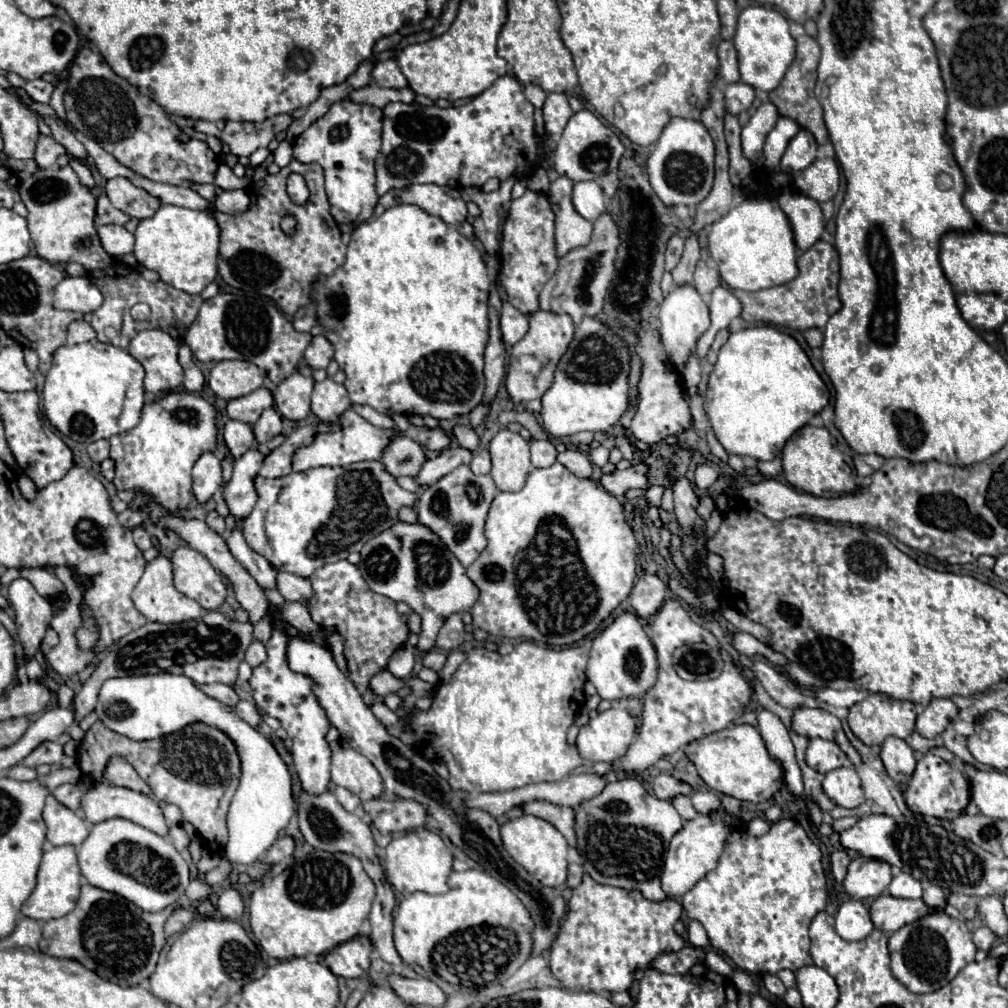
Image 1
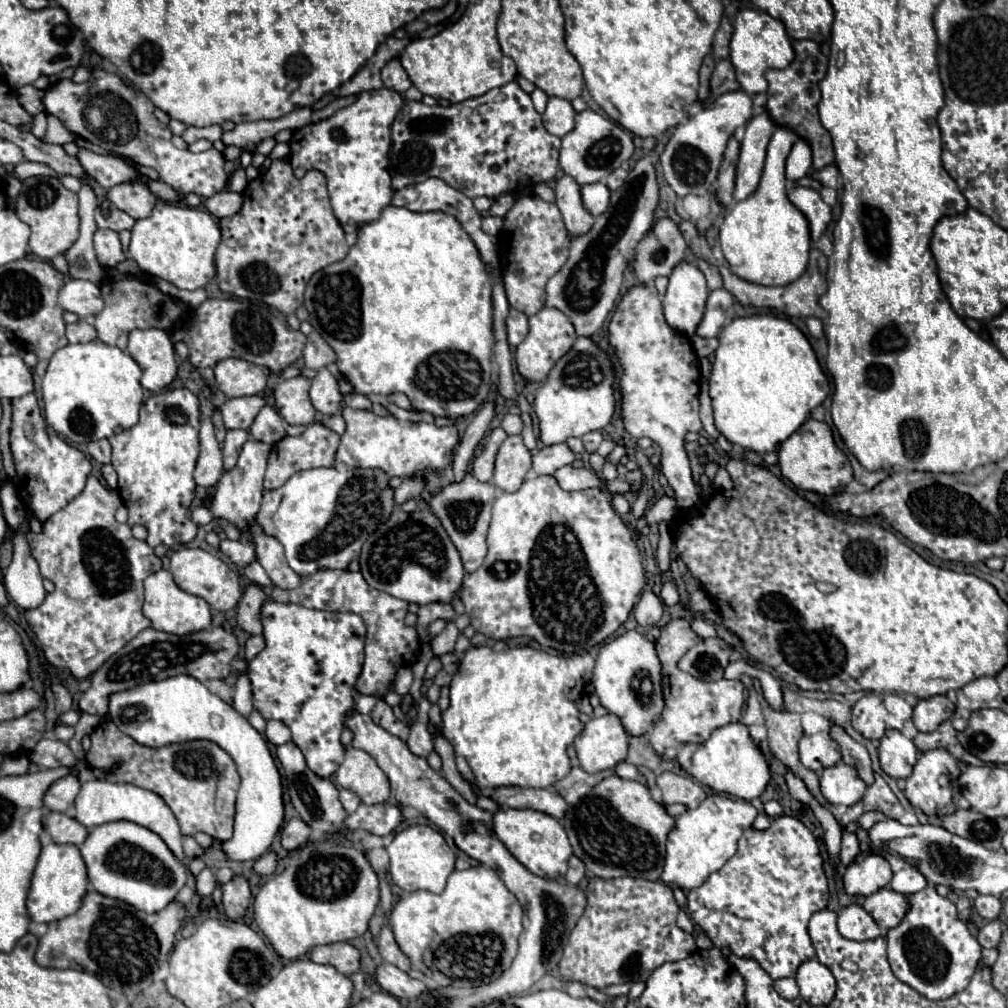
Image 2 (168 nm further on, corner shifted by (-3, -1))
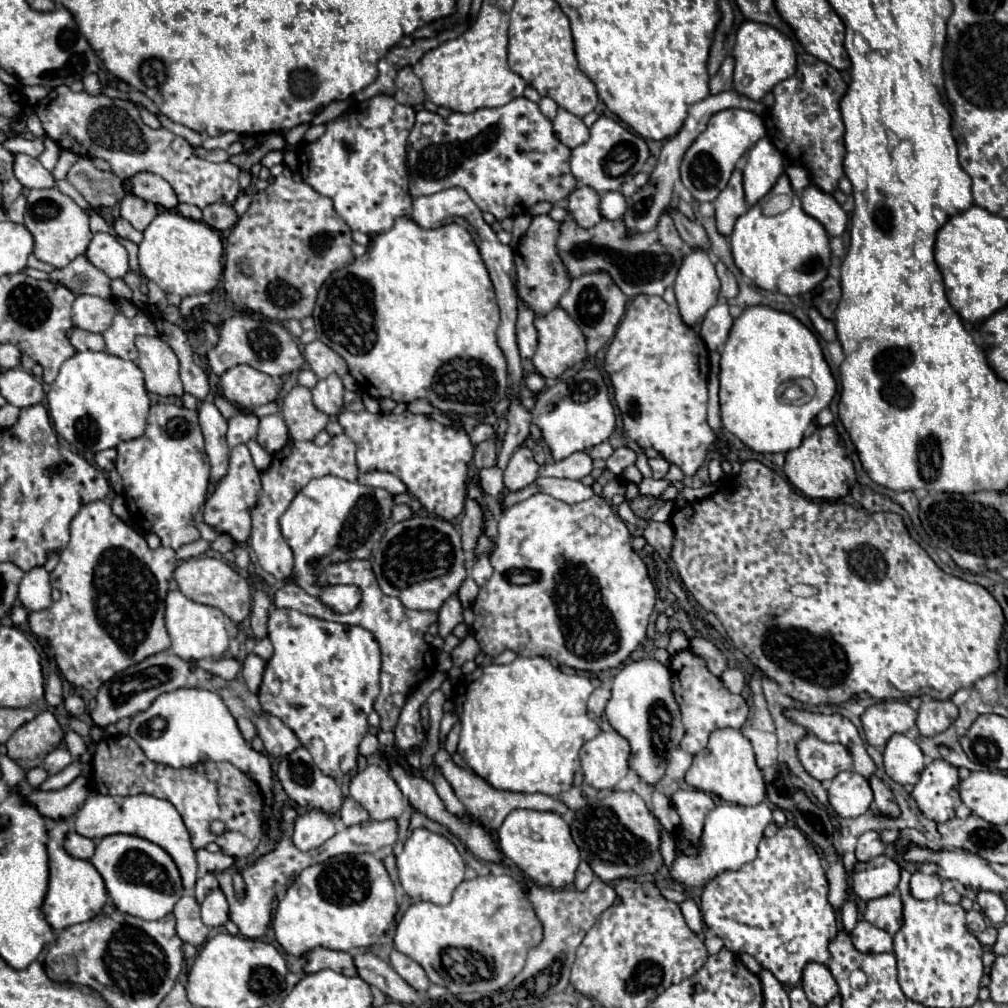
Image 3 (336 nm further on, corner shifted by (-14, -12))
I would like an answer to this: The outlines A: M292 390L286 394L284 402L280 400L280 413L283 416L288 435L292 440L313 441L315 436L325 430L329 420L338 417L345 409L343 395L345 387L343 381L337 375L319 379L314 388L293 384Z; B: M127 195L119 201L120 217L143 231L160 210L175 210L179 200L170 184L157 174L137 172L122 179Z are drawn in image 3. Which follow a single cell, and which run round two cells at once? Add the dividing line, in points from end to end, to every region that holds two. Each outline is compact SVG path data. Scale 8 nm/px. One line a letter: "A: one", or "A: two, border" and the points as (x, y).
A: two, border (311, 389), (314, 405), (320, 411), (333, 418)
B: two, border (127, 193), (132, 193), (142, 199), (151, 201), (160, 209)

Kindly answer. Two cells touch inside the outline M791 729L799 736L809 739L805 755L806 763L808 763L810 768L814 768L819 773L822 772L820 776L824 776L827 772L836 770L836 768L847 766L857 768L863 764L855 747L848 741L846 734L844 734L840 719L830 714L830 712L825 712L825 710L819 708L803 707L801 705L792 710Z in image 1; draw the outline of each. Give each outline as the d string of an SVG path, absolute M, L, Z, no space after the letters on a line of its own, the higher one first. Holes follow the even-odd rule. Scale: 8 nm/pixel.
M801 705L792 710L791 729L799 736L804 736L808 739L822 738L824 740L832 740L846 753L850 766L857 768L863 764L855 747L844 734L840 719L830 714L830 712Z
M822 738L809 739L805 759L810 768L814 768L819 773L822 772L820 776L824 776L836 768L850 766L848 756L840 746L832 740Z

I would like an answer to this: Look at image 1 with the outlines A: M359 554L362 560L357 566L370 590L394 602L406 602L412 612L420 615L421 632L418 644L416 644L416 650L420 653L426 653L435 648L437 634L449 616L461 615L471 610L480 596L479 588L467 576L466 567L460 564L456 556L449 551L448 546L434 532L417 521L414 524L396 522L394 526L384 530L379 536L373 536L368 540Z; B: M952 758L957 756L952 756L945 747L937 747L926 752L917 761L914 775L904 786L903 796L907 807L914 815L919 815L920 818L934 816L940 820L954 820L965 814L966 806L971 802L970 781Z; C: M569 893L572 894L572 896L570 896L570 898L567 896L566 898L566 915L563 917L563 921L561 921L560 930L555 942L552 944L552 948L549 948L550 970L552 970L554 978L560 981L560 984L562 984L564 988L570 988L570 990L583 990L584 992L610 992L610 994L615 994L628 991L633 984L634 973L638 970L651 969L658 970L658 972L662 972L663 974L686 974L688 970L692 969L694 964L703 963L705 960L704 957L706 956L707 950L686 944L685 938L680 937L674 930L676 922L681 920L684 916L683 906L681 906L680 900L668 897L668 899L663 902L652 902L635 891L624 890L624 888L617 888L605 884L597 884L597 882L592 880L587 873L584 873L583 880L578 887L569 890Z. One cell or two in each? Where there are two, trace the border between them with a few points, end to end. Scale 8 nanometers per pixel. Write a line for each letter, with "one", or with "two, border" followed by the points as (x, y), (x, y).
A: one
B: one
C: two, border (686, 944), (675, 951), (660, 953), (648, 965), (649, 968)

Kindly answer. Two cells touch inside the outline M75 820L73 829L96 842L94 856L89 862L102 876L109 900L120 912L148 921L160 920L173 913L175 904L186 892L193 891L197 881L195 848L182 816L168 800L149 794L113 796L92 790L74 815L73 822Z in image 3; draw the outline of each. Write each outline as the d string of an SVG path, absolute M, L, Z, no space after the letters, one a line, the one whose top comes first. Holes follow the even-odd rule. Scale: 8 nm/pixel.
M92 790L82 808L74 815L73 822L75 820L76 826L73 824L73 829L81 836L91 838L95 842L112 834L131 834L158 844L166 849L177 864L185 891L190 893L193 891L197 881L195 848L192 847L190 834L182 816L168 800L155 798L149 794L113 796Z
M112 834L96 842L91 864L102 876L109 900L120 912L148 921L173 913L175 904L185 895L180 871L166 849L131 834Z

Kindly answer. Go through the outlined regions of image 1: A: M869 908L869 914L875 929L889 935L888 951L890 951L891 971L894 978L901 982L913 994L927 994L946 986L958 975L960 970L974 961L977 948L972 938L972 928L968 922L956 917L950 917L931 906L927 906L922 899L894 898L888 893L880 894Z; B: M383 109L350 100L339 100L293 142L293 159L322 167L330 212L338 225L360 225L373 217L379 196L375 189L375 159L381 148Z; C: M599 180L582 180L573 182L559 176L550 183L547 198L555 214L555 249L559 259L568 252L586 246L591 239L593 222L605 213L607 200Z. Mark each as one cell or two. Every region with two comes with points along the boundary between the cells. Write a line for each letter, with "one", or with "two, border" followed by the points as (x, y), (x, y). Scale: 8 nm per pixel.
A: two, border (935, 910), (914, 922), (906, 923), (889, 935)
B: one
C: two, border (575, 183), (571, 189), (571, 204), (582, 216), (592, 222)

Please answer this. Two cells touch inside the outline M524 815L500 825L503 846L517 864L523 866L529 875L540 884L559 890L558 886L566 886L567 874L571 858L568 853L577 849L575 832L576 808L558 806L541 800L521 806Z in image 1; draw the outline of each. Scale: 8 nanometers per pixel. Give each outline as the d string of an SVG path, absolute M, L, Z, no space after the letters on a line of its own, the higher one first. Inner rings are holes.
M541 800L526 803L521 806L525 814L537 816L541 820L546 820L552 824L566 839L571 851L577 849L577 836L575 832L575 811L576 808L558 806Z
M524 814L521 818L507 821L500 825L500 835L503 846L517 864L523 866L529 875L536 878L540 884L559 890L558 886L566 886L567 874L571 858L568 853L571 850L566 843L566 839L552 824L541 820L537 816Z

